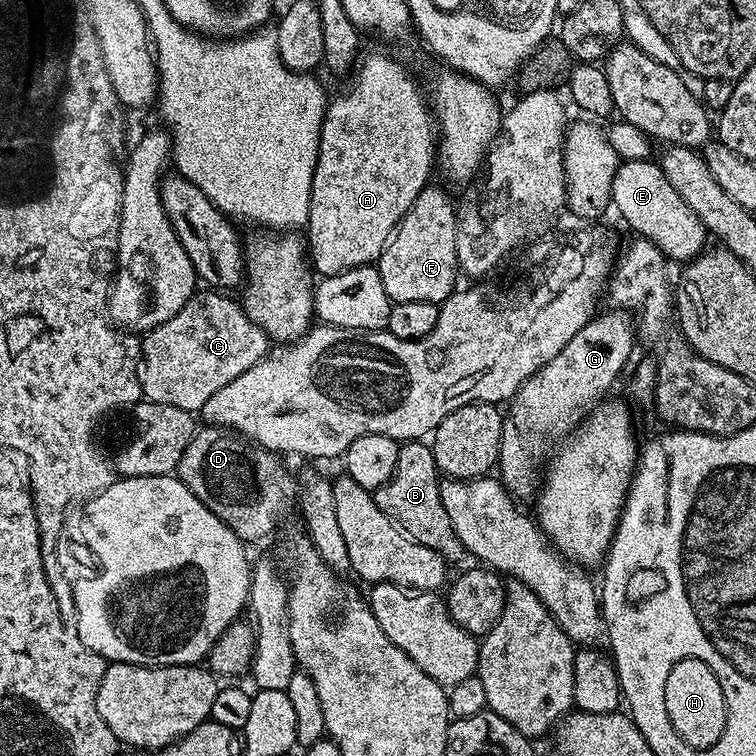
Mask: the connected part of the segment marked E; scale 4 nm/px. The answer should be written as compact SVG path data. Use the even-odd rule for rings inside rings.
M655 159L625 160L618 165L612 183L611 207L633 228L637 237L649 240L658 250L664 253L669 261L687 262L705 251L710 240L710 233L704 224L682 202L682 196L664 177L659 163Z

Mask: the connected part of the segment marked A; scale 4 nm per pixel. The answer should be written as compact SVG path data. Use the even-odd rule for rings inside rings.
M365 51L347 81L348 89L334 95L324 112L318 142L318 162L310 190L306 251L317 277L342 274L363 264L375 265L400 220L414 206L414 198L429 187L438 156L438 125L429 101L420 93L412 72L388 52Z

